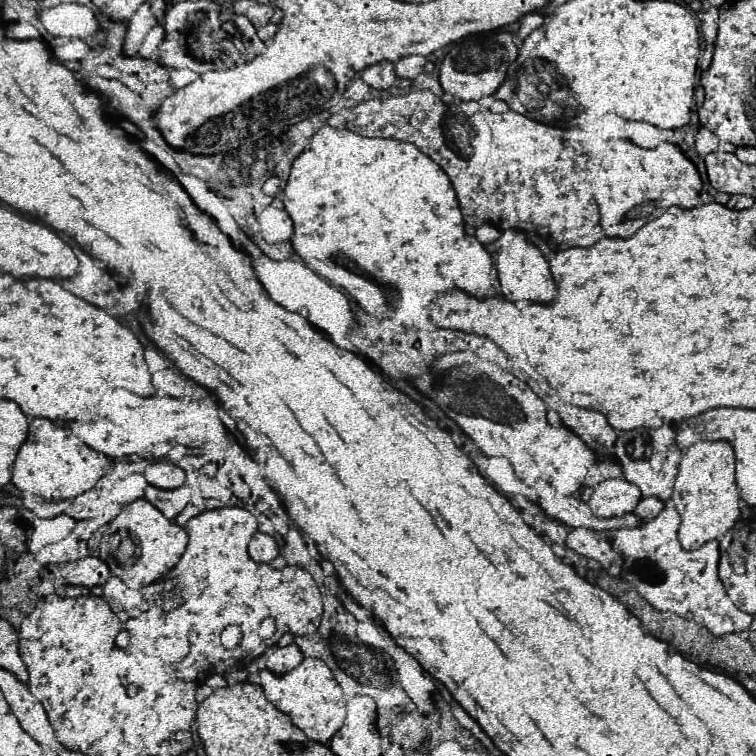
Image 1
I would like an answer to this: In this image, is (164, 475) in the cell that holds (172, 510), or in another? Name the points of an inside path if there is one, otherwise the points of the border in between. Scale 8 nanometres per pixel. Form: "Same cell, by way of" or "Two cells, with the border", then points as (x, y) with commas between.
Two cells, with the border (150, 485), (157, 486), (157, 488), (174, 490), (175, 488), (180, 488), (181, 486), (184, 486), (186, 483)

